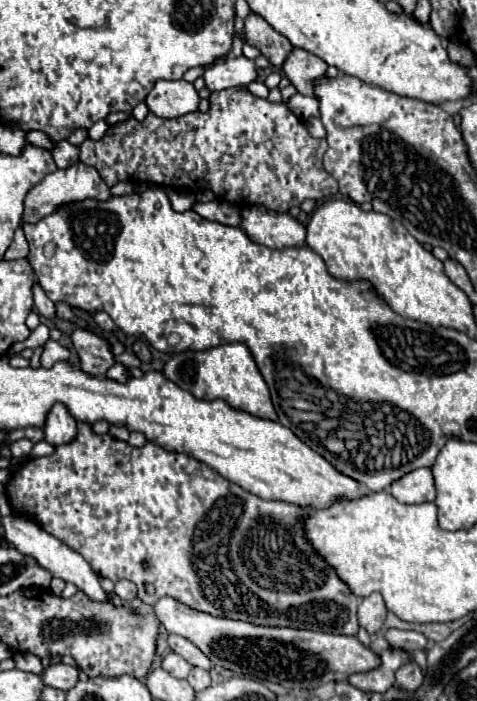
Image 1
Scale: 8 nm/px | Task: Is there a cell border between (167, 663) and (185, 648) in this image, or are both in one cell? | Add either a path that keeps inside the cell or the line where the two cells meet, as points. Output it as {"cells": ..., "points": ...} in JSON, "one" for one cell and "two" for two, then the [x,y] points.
{"cells":"two","points":[[171,651],[182,656],[182,658],[184,658],[184,660],[187,660],[193,667]]}

